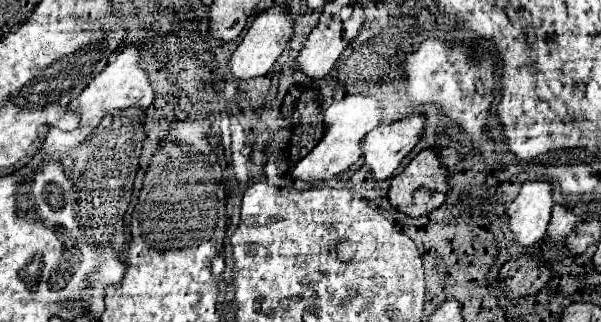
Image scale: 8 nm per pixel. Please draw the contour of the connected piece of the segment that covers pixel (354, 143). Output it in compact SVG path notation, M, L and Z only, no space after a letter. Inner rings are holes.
M355 94L355 96L345 96L343 100L333 102L325 110L325 126L327 126L325 136L295 166L293 178L311 182L311 180L327 180L327 178L333 178L333 176L345 172L349 166L353 166L363 156L363 150L361 150L363 136L367 136L367 132L371 132L375 126L379 126L381 120L383 120L383 106L373 96Z

